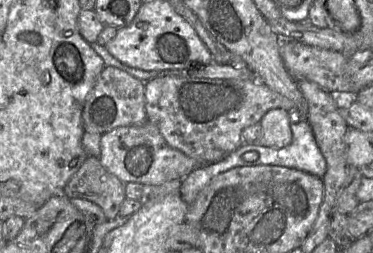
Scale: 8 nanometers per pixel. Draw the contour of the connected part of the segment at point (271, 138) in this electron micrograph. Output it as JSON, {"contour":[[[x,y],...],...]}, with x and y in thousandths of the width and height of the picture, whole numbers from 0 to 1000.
{"contour":[[[727,431],[697,474],[702,502],[700,538],[681,569],[646,569],[649,573],[702,573],[713,581],[759,585],[772,577],[783,561],[780,482],[794,462],[783,447],[764,439],[761,431]]]}

